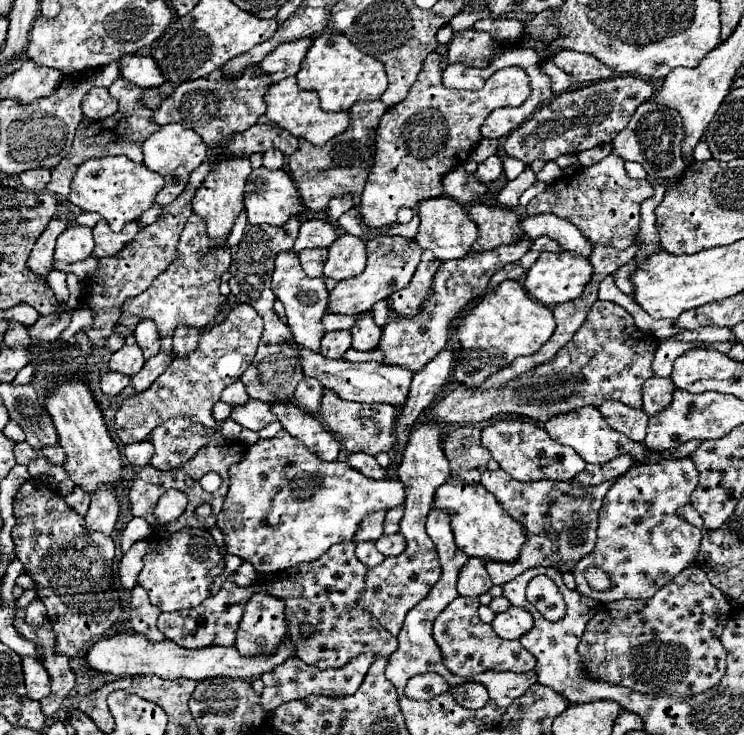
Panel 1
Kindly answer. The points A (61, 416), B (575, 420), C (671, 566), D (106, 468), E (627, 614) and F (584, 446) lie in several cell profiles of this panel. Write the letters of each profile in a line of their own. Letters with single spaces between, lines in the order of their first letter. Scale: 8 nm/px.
A D
B F
C
E

